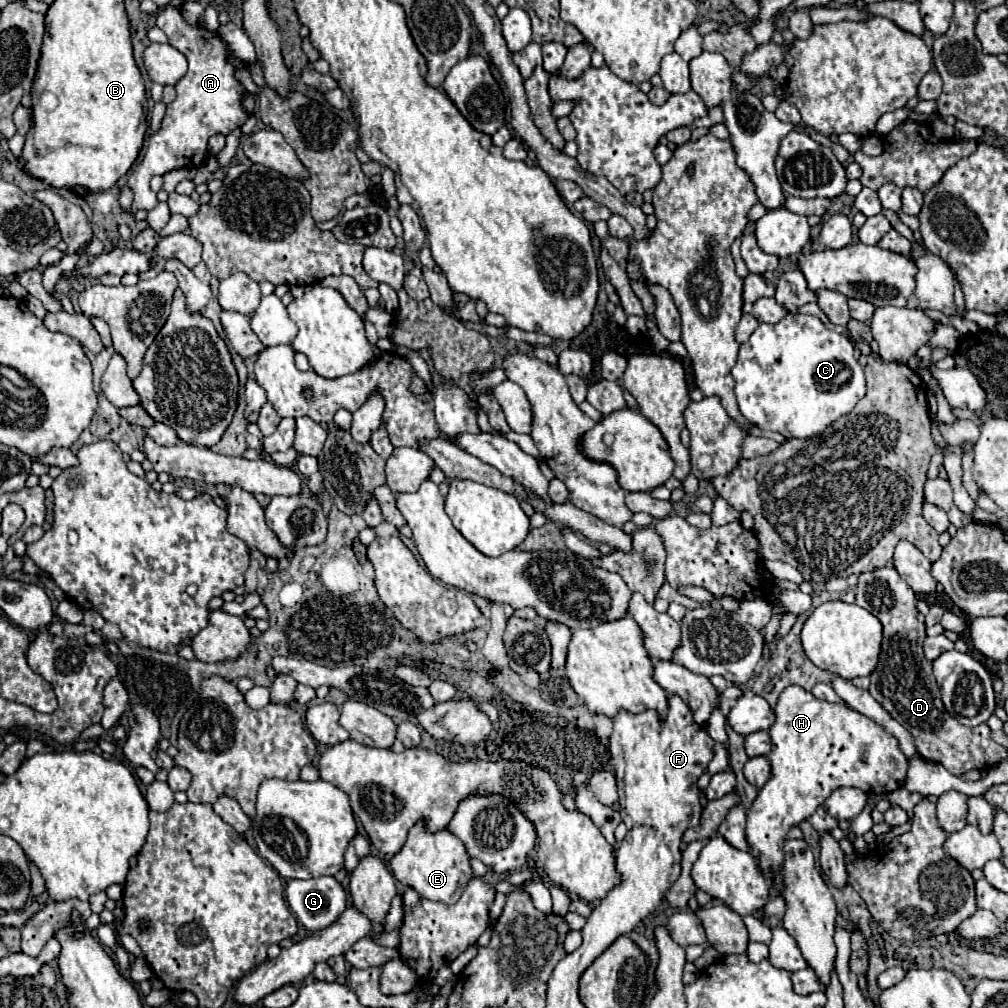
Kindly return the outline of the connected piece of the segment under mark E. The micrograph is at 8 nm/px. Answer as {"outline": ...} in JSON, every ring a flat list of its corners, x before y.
{"outline":[[420,820,410,828,406,844,398,854,390,858,390,870,402,884,414,888,422,898,444,904,454,904,460,898,466,882,474,876,464,842,452,836,448,828,442,828,440,832,430,832,426,820]]}

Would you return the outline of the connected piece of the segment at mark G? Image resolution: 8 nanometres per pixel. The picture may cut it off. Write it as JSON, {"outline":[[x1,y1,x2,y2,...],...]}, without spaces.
{"outline":[[332,876,290,880,286,886,286,900,294,916,310,932,330,926,346,910,346,892]]}

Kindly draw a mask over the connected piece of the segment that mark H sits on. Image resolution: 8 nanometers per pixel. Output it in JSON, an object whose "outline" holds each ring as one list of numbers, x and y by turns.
{"outline":[[788,686,780,694,774,712,776,722,768,730,772,742,772,750,768,754,772,776,758,790,758,796,746,814,748,816,746,840,756,854,756,864,760,872,770,884,770,896,780,896,780,890,774,884,774,870,780,870,780,864,784,864,784,842,788,830,808,820,816,812,816,808,822,806,824,800,840,786,854,786,864,790,866,794,888,794,904,786,908,758,904,756,904,752,900,752,900,744,896,744,896,740,892,740,892,736,888,736,888,732,884,732,880,724,868,720,868,716,844,704,818,700,800,686]]}

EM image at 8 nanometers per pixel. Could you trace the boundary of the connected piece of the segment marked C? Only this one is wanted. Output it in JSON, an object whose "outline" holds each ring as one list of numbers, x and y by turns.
{"outline":[[786,314,776,324,760,324,740,346,732,376,736,380,734,390,740,414,754,426,780,432,784,438,808,438,824,432,826,426,848,414,866,392,864,372,854,358,854,348,848,338,828,328,820,318,808,314]]}

